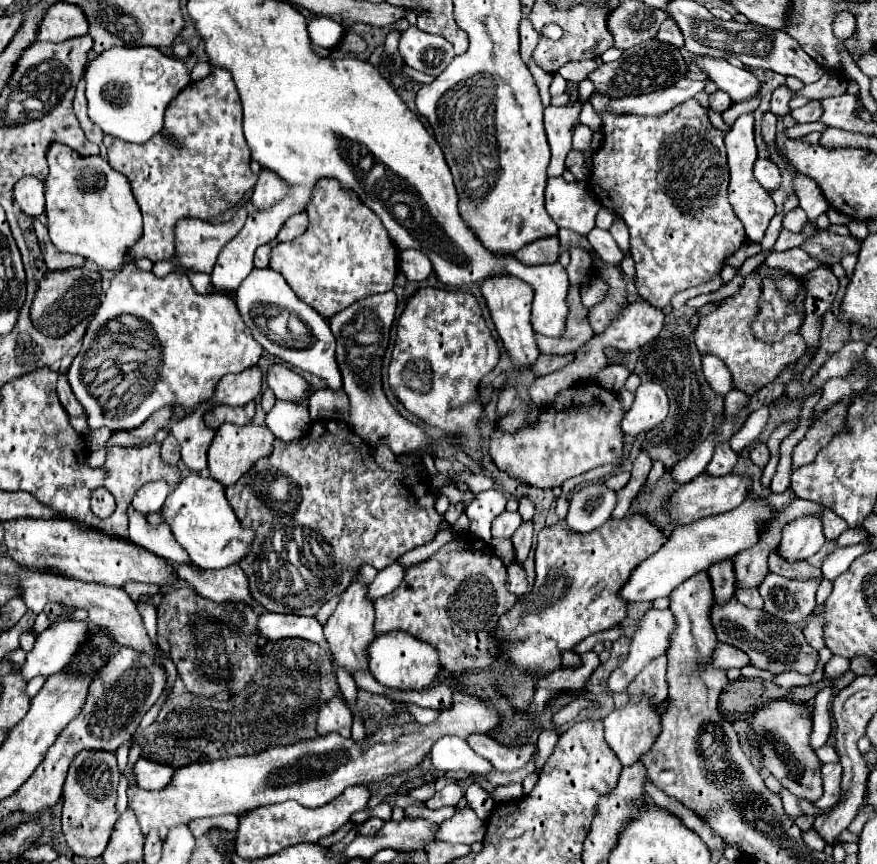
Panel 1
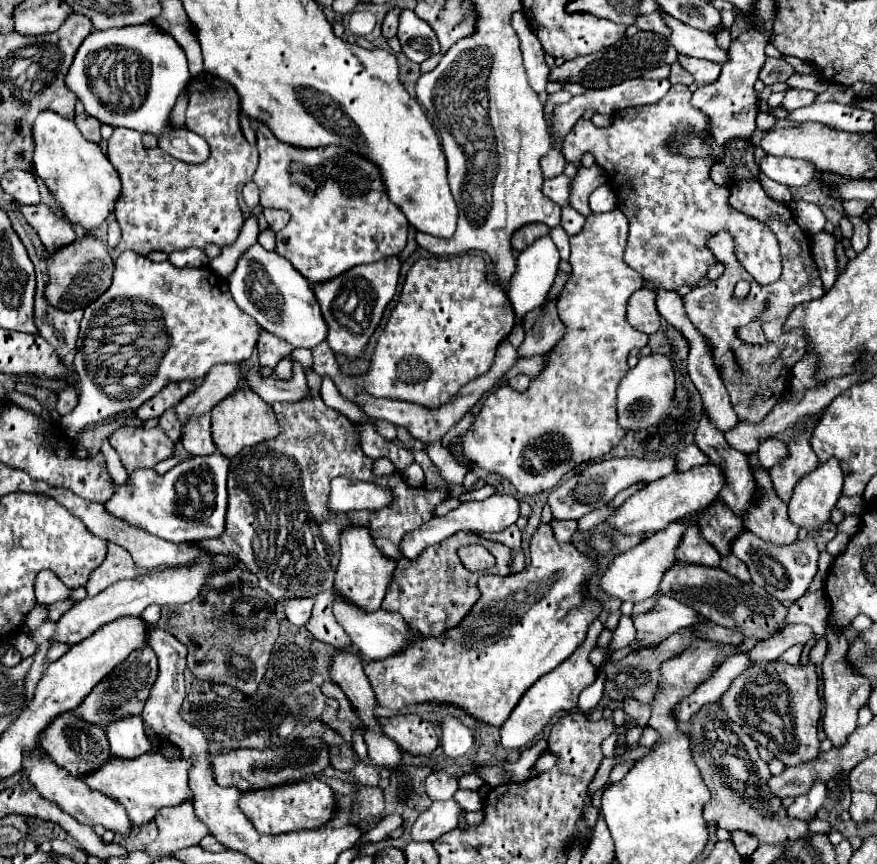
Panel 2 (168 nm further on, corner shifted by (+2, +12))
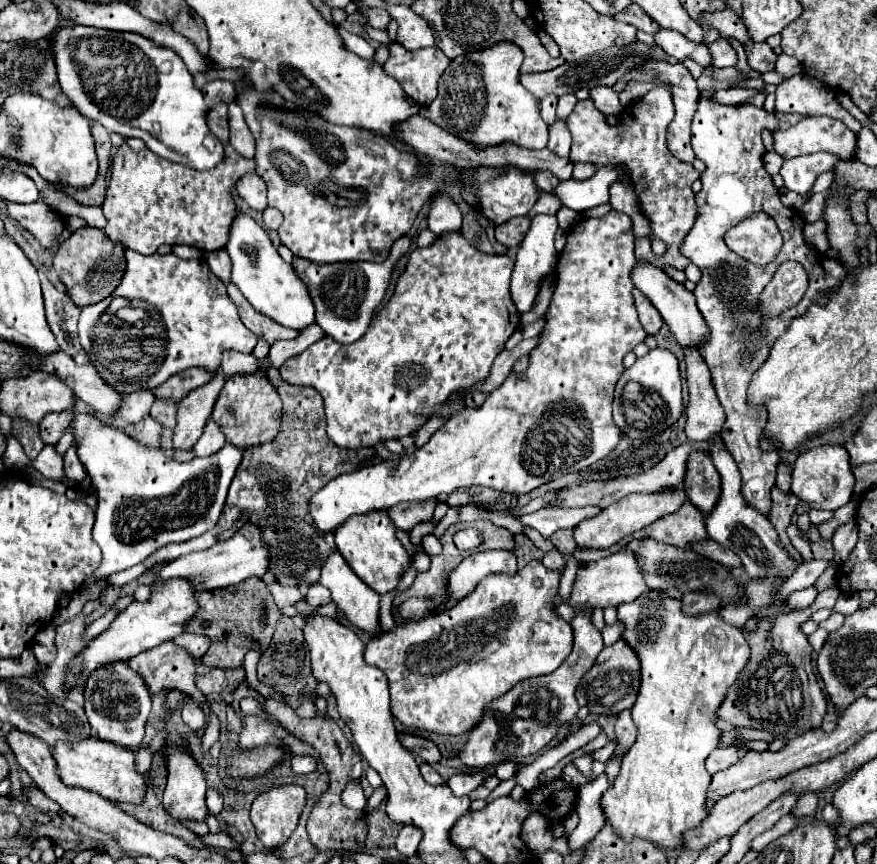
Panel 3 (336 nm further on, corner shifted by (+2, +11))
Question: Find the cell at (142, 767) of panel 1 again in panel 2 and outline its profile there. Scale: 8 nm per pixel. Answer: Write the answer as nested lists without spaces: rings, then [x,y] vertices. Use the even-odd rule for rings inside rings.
[[[128,716],[124,720],[112,722],[106,736],[110,740],[112,754],[118,758],[140,758],[140,754],[152,752],[152,744],[144,734],[140,716]]]

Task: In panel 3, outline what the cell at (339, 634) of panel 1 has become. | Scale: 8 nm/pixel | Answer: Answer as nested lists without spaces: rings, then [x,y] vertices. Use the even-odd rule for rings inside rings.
[[[372,511],[368,515],[354,515],[352,519],[342,523],[334,531],[334,537],[336,537],[338,551],[342,553],[346,563],[352,567],[352,571],[368,587],[372,587],[380,595],[392,591],[398,585],[398,581],[404,575],[404,571],[408,569],[410,555],[406,553],[404,545],[398,541],[396,527],[390,521],[386,511]]]

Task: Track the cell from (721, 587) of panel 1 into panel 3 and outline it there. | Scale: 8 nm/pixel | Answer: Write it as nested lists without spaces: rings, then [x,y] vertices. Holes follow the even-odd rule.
[[[692,451],[688,457],[682,489],[704,515],[708,515],[716,505],[720,495],[720,475],[706,451]]]

